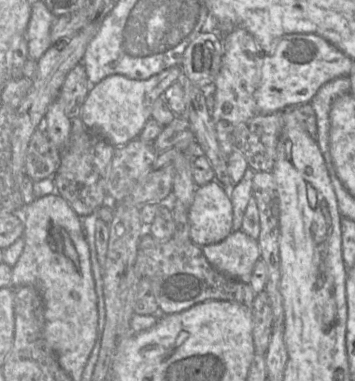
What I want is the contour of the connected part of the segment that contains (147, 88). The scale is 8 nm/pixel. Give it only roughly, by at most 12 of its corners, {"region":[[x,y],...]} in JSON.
{"region":[[180,66],[146,80],[110,75],[81,106],[84,126],[121,147],[153,104],[182,80]]}

